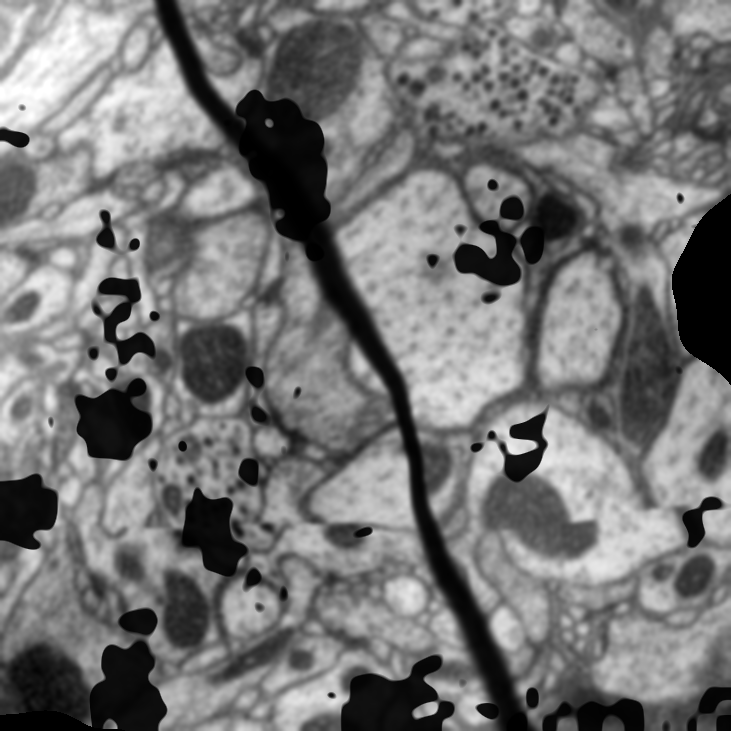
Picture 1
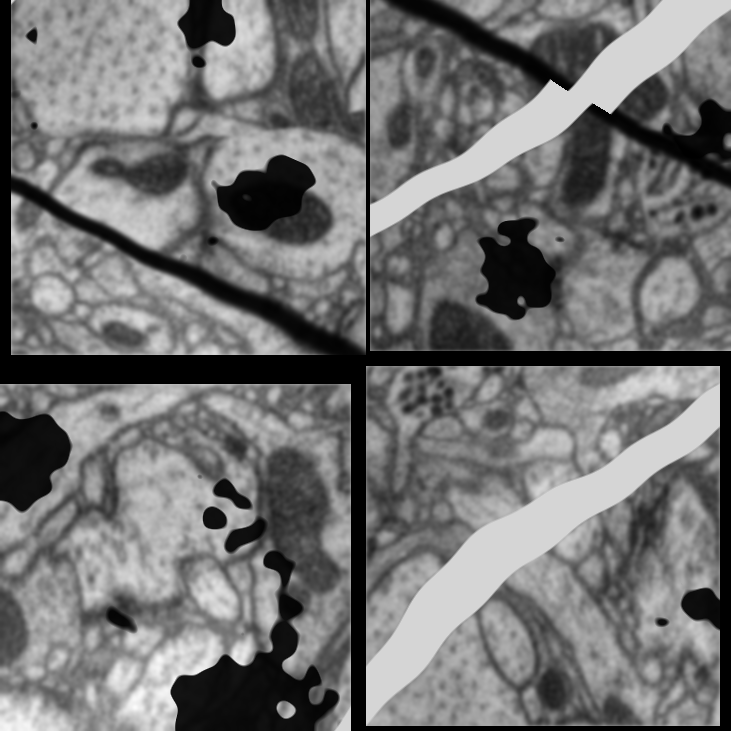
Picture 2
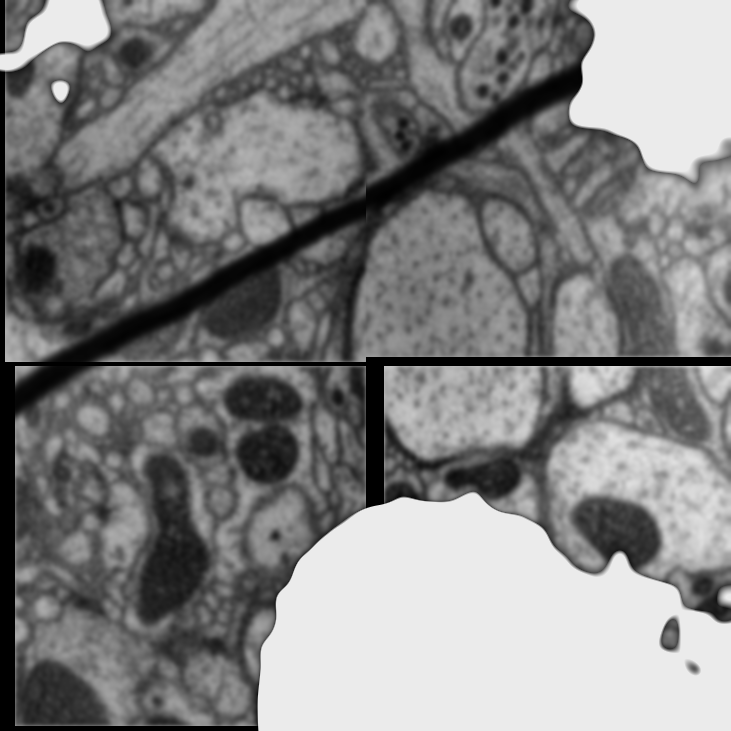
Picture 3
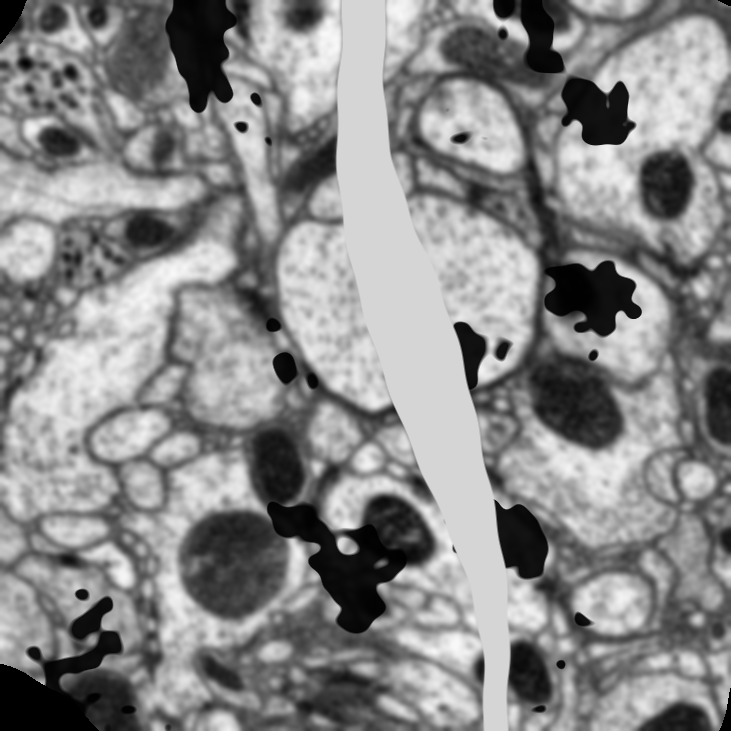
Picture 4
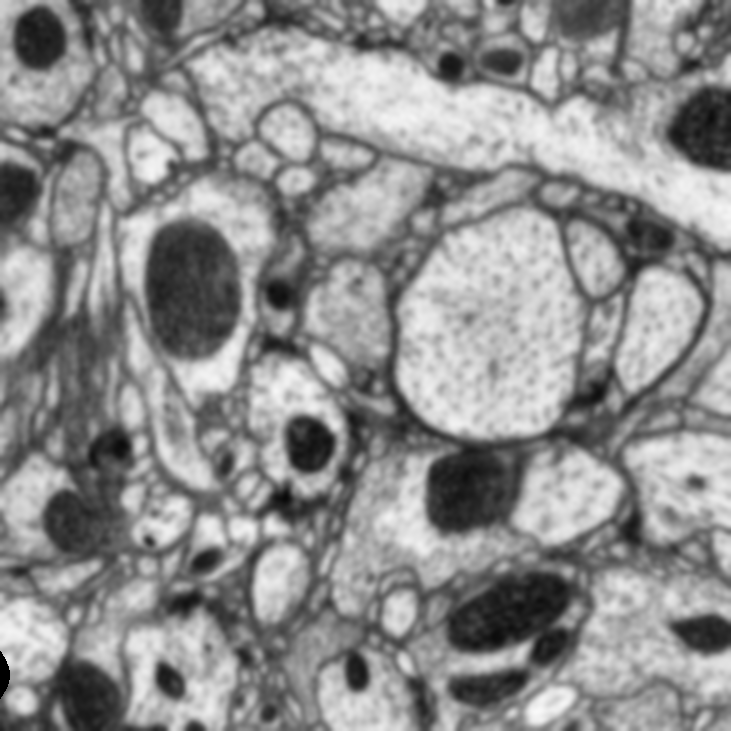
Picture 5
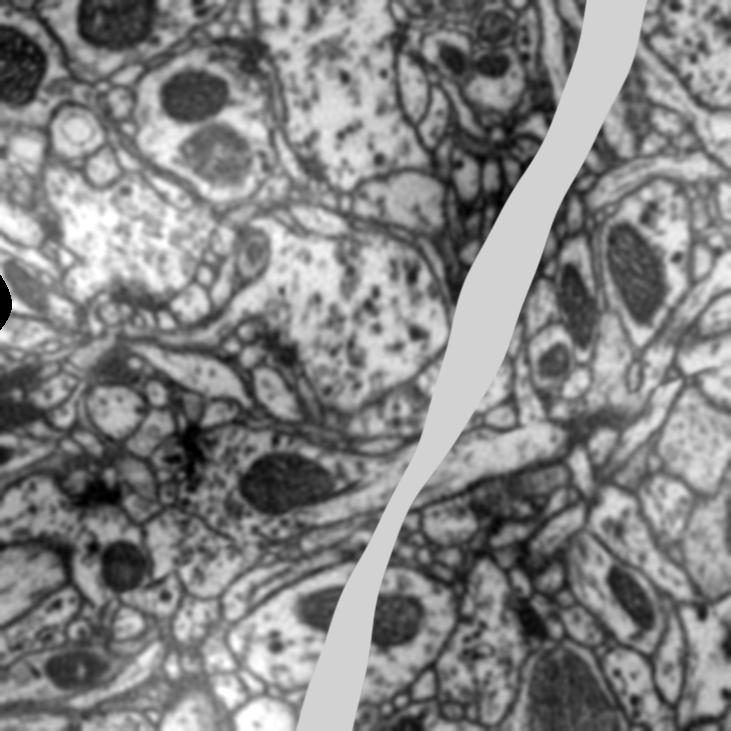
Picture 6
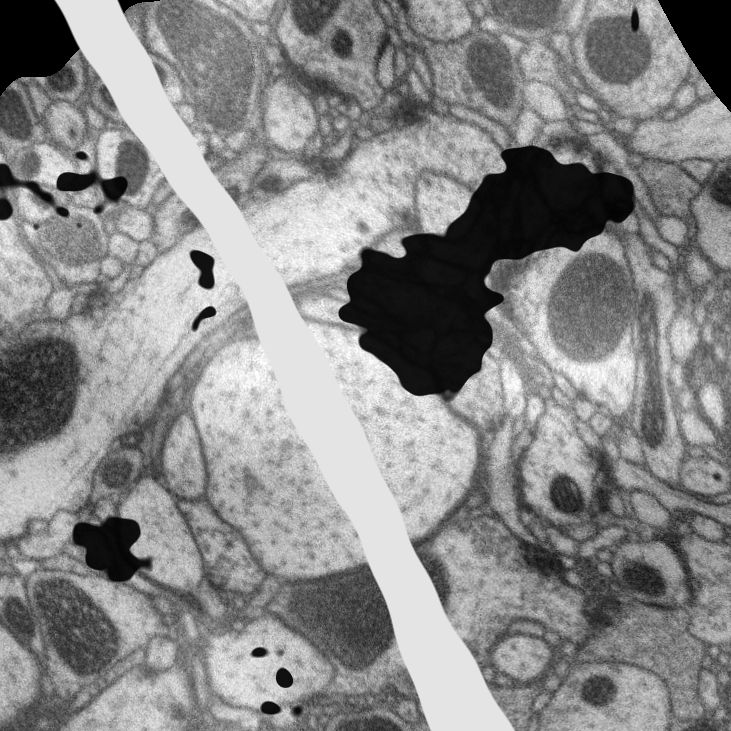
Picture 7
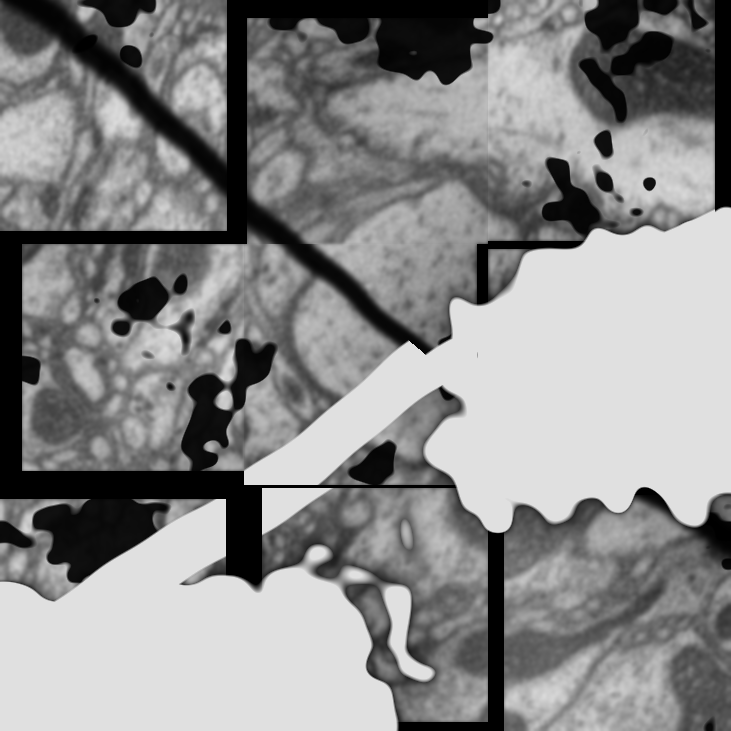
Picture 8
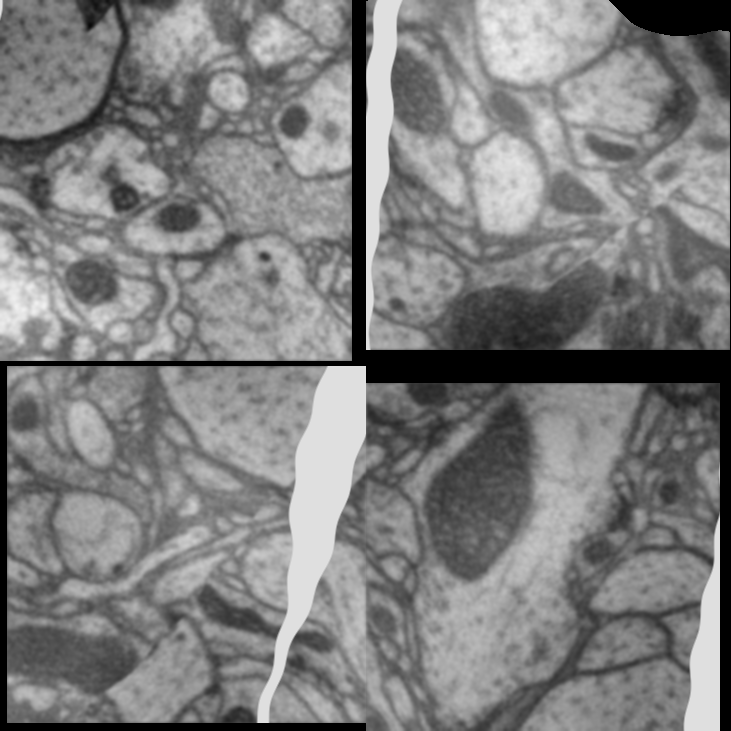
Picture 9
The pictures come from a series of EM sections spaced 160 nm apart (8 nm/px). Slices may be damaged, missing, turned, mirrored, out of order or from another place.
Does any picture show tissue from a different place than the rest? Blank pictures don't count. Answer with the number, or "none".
6

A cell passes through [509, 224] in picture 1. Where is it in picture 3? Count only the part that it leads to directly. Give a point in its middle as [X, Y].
[509, 234]

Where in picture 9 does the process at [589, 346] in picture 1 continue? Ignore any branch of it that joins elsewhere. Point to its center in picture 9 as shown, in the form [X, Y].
[658, 581]

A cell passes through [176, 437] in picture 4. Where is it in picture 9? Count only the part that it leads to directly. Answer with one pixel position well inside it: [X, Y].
[91, 435]

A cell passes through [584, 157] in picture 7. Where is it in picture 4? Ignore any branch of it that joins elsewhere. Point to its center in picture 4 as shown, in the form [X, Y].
[116, 564]

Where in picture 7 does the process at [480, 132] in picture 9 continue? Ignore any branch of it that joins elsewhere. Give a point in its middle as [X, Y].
[161, 654]

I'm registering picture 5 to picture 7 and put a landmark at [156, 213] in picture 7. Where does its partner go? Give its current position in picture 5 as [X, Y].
[500, 37]

